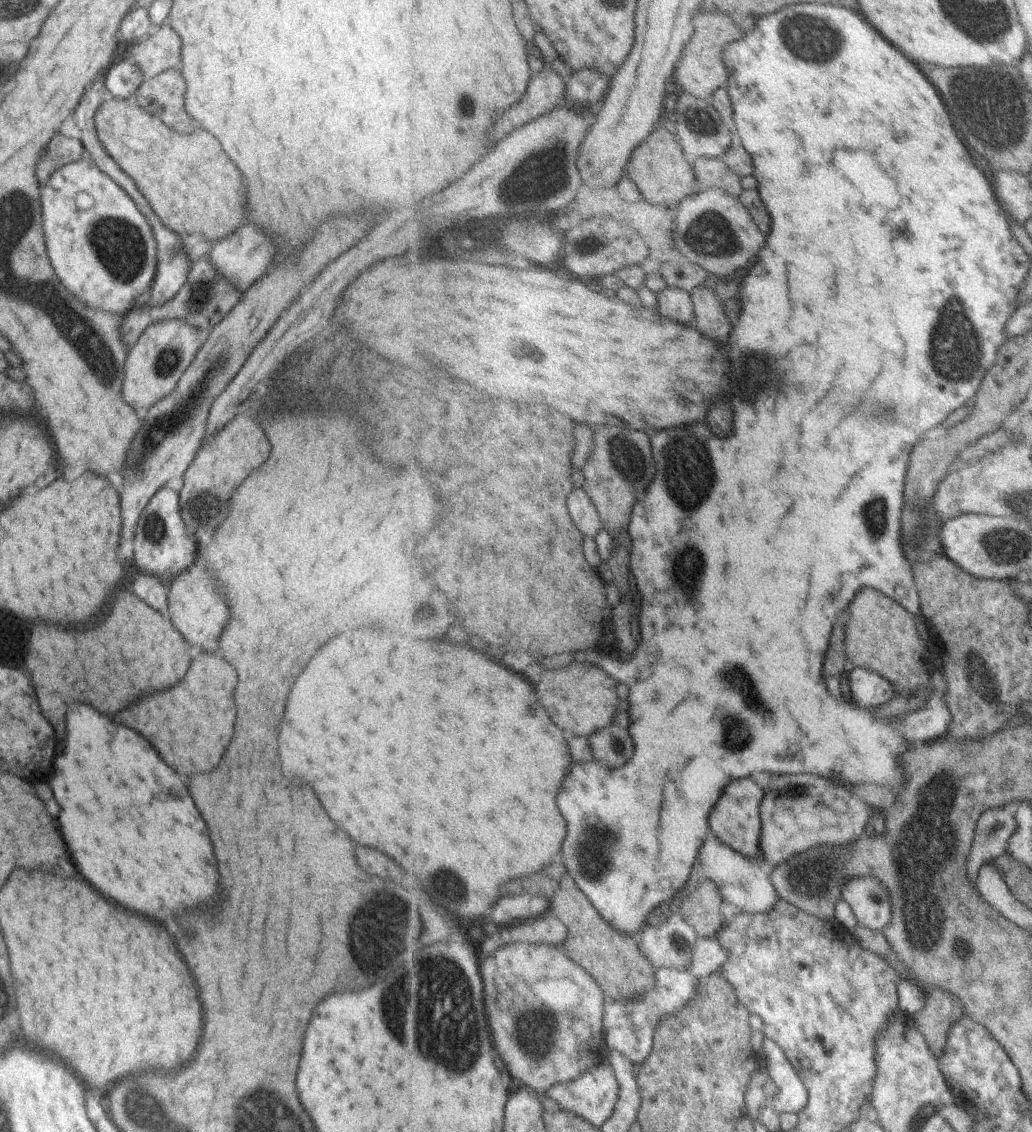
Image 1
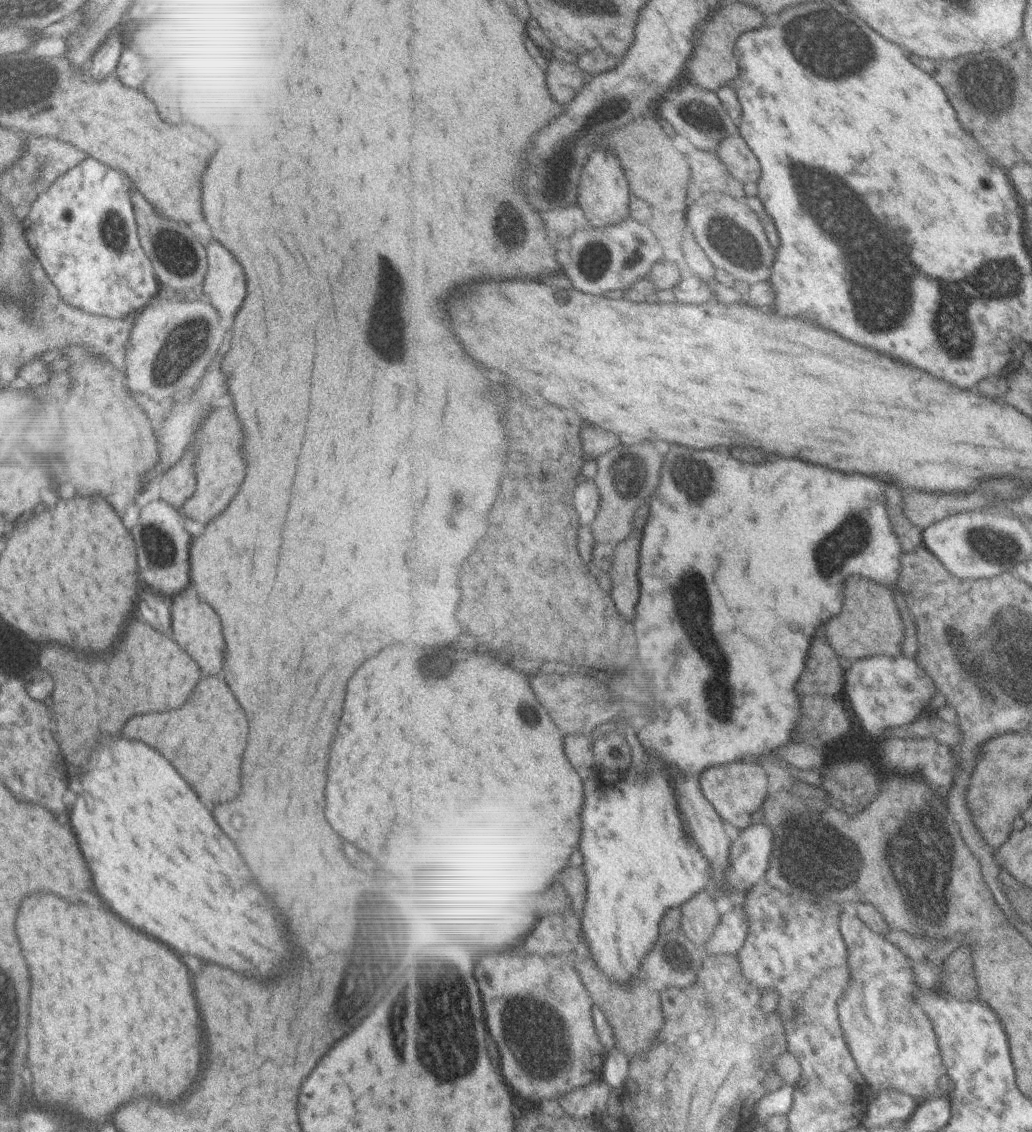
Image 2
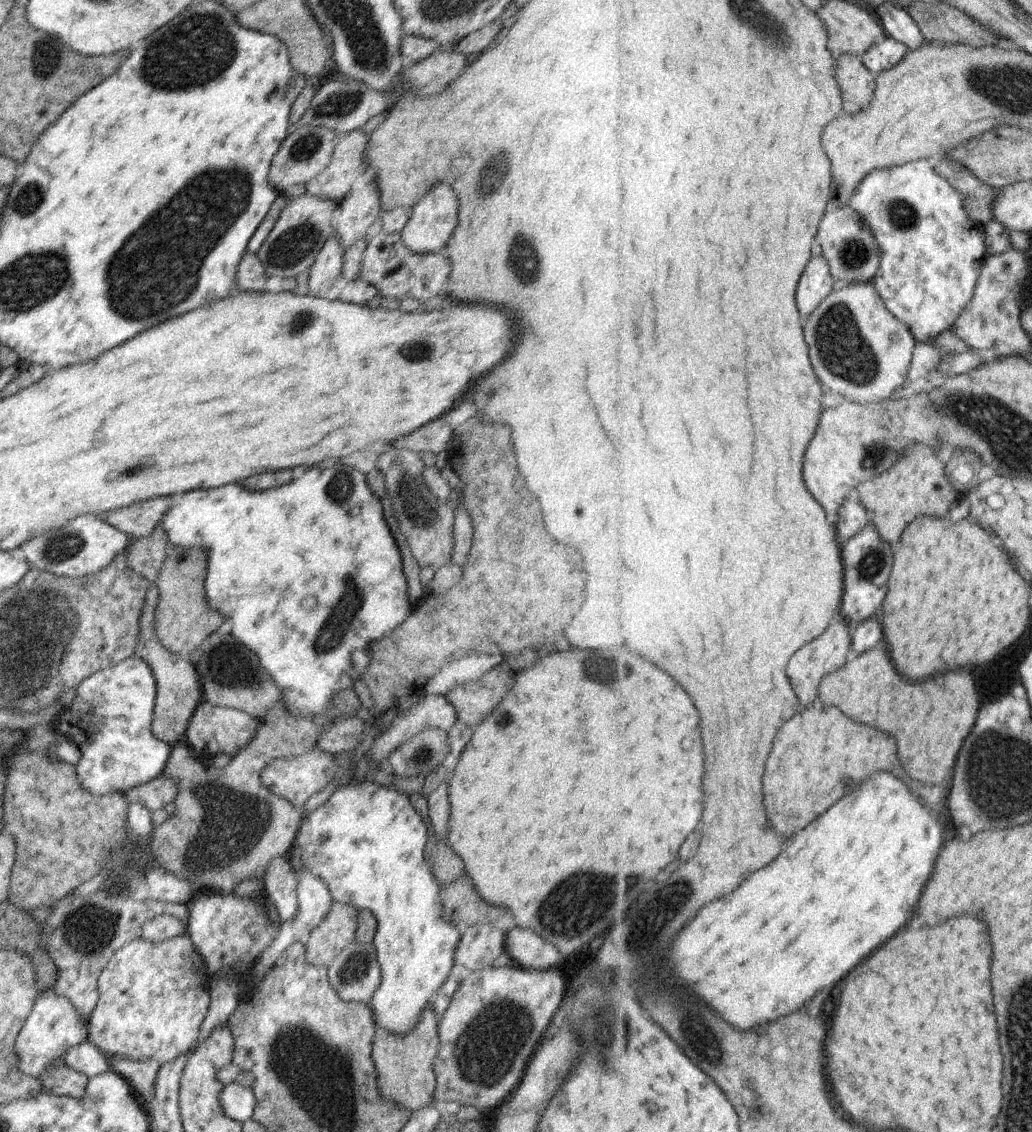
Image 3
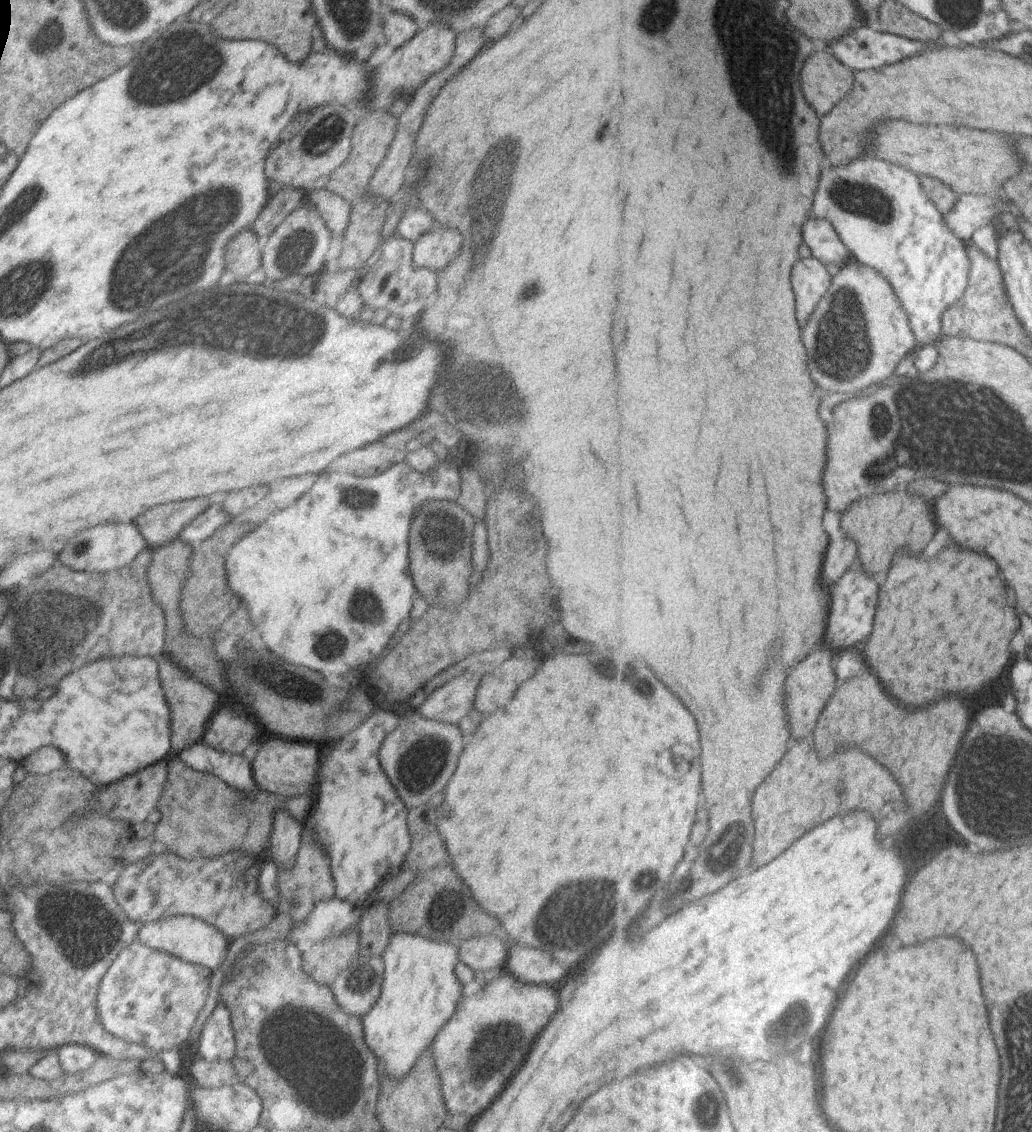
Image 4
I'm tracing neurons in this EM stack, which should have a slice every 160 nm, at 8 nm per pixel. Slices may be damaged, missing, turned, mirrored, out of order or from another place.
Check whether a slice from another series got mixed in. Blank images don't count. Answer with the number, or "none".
none

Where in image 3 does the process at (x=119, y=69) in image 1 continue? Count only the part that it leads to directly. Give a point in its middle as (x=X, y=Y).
(x=891, y=52)

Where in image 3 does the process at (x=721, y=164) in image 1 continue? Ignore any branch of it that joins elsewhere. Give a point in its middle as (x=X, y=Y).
(x=346, y=165)

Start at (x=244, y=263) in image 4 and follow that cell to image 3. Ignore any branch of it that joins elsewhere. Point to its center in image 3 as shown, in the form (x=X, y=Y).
(x=249, y=275)

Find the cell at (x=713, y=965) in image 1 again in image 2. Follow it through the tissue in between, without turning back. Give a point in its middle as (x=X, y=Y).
(x=729, y=939)

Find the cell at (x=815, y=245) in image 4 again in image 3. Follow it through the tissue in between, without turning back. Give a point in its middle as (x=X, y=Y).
(x=850, y=250)

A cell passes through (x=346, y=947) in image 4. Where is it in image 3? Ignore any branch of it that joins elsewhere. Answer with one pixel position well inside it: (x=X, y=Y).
(x=321, y=947)

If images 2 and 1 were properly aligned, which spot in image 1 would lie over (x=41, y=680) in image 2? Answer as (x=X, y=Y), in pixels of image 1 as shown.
(x=41, y=680)

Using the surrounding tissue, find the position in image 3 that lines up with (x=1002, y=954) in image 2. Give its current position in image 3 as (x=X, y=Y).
(x=29, y=954)

